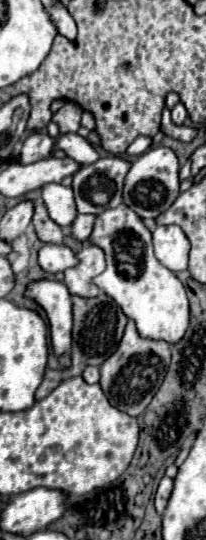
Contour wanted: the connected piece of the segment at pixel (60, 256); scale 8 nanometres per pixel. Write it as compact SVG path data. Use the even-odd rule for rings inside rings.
M47 243L39 251L39 265L47 273L59 273L69 267L77 265L75 253L67 245L57 245L57 243Z

